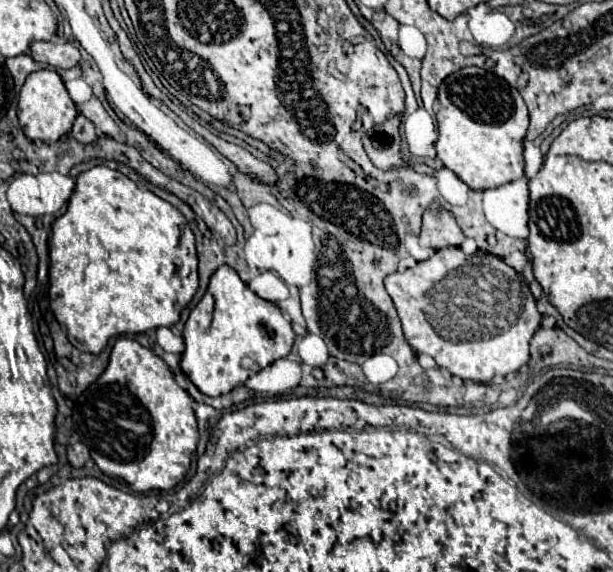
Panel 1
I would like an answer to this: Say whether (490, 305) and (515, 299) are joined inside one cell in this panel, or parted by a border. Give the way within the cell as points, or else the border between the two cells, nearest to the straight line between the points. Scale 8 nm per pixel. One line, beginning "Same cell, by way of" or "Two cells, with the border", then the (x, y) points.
Same cell, by way of (503, 307)

